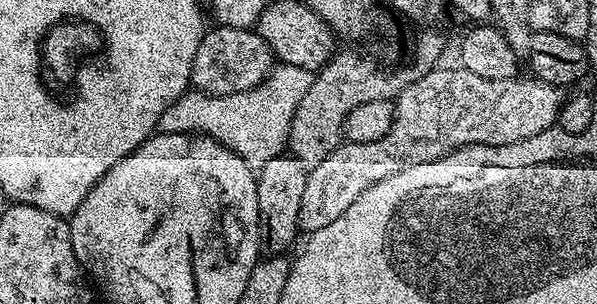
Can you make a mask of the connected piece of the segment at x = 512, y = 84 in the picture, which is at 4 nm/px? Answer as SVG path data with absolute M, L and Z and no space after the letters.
M463 68L431 70L426 76L414 80L394 100L394 120L390 124L390 132L382 136L382 140L370 140L370 144L358 144L345 141L326 160L315 163L308 170L306 188L302 191L302 208L298 208L300 229L304 232L321 230L326 224L334 224L366 188L378 184L378 180L386 180L386 176L394 176L407 166L433 162L447 154L453 154L464 146L505 146L518 140L526 140L530 136L538 136L538 132L551 130L557 125L560 109L565 104L566 94L561 87L546 84L531 76L517 76L506 80L486 80L486 76L474 76L474 72Z

